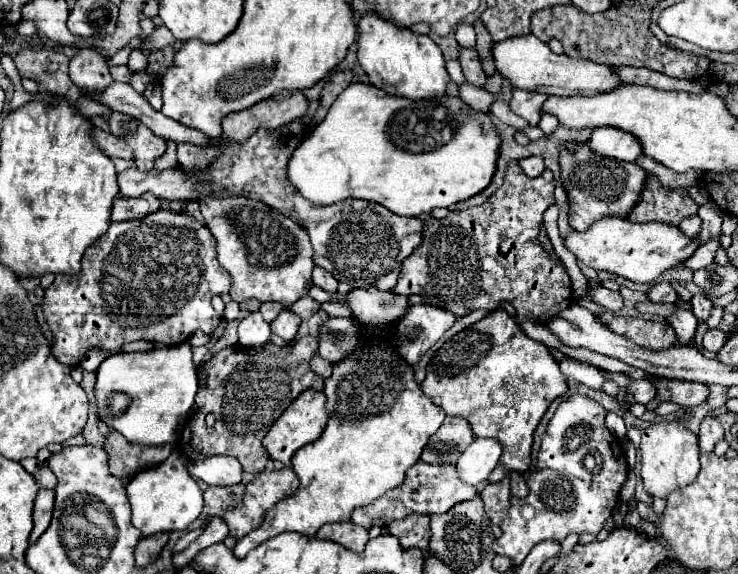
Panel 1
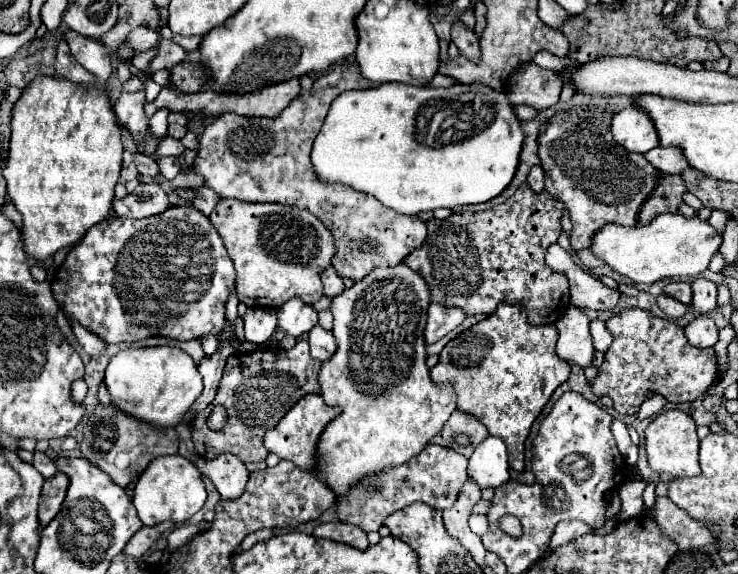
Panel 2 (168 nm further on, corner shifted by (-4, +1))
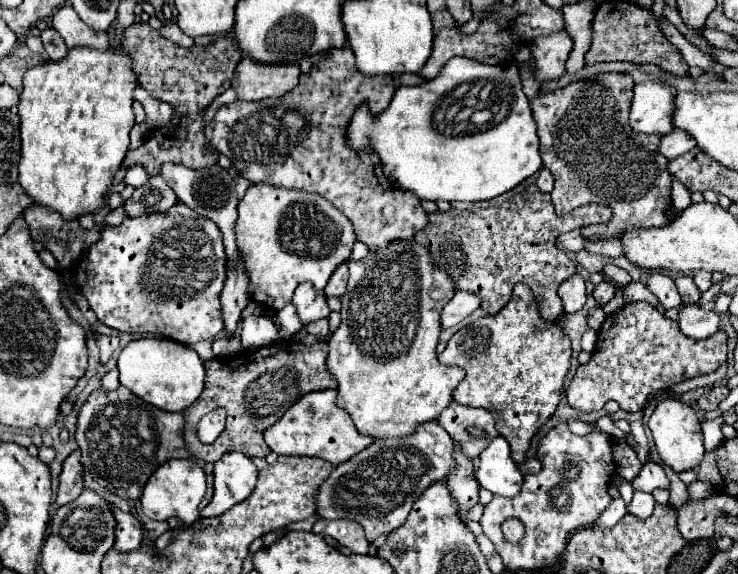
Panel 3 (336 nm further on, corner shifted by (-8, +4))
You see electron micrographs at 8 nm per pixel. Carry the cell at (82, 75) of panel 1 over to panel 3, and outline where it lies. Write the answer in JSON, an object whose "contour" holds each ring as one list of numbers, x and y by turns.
{"contour":[[65,3,53,15,51,25,63,37,63,41,65,41,65,45,69,49,71,47,77,47,77,45,83,45,83,47,93,47,93,49,105,51,109,47,107,33,105,31,95,31,95,29,83,25,83,21,75,13,75,9,71,9,69,3]]}

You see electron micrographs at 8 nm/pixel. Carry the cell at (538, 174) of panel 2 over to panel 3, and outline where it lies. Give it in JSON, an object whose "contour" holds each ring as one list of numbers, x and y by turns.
{"contour":[[541,167,539,171,539,177,537,177,537,187,543,191,543,193,549,193,553,189,553,175,549,169]]}

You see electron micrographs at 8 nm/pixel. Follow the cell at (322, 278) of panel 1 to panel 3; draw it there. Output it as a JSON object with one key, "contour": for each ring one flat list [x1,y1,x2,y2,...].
{"contour":[[343,263,343,265,339,265,337,269,335,269,335,273,331,275,331,279,329,279,329,283,327,283,327,287,325,287,325,295,327,297,341,297,343,293,345,293,345,287,347,287,347,265]]}

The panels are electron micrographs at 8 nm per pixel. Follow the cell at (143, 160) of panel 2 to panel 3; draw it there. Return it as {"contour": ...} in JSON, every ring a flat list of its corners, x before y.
{"contour":[[167,163,161,169,163,179,167,181,167,185,175,191,177,199,181,203,185,203,187,207,195,209,199,215,211,219,213,223,217,223,219,231,223,233,223,241,225,241,225,249,227,249,227,259,231,262,237,261,238,247,235,243,235,221,237,221,237,193,235,193,235,181,233,177,219,165,211,165,205,169,189,169,185,165,177,165,177,163]]}

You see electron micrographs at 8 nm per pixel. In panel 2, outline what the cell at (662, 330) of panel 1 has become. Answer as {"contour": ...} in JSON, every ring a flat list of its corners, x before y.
{"contour":[[627,308,623,310,621,314,613,316,607,320,607,328,609,332,615,336,611,348,607,350,605,354,605,362,599,370,599,378,593,384,593,392,601,398,605,394,609,394,615,402,615,410,619,414,634,415,640,409,647,392,657,392,661,396,665,396,669,402,683,402,683,398,687,398,687,370,689,368,689,360,691,360,691,390,689,390,689,400,685,402,695,402,697,398,701,398,715,382,717,378,717,354,713,348,695,348,695,346,689,346,689,340,683,332,681,326,673,324,671,320,663,320,663,318,657,318,653,316,651,312,647,310,641,310,641,308]]}

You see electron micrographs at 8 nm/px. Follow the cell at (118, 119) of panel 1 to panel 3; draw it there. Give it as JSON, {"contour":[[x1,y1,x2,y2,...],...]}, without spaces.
{"contour":[[176,22,169,23,169,25,162,27,160,29,160,33,166,39,171,39,173,43,177,43,179,47,191,47,191,45,193,45,193,39,191,39,191,37,187,37,187,35,179,29]]}

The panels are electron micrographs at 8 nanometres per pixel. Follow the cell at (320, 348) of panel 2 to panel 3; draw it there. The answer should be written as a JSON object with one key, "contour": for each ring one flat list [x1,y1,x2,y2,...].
{"contour":[[319,319,319,321,313,321,313,323,307,323,303,325,303,329,311,335,315,335,317,339,323,339,327,333,329,333,329,321,327,319]]}

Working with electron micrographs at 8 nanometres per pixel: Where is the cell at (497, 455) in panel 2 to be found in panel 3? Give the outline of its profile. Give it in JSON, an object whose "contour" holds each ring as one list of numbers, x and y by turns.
{"contour":[[495,437,479,455,477,481,487,491,503,497,515,497,521,491,523,475,509,455,509,443,505,437]]}

